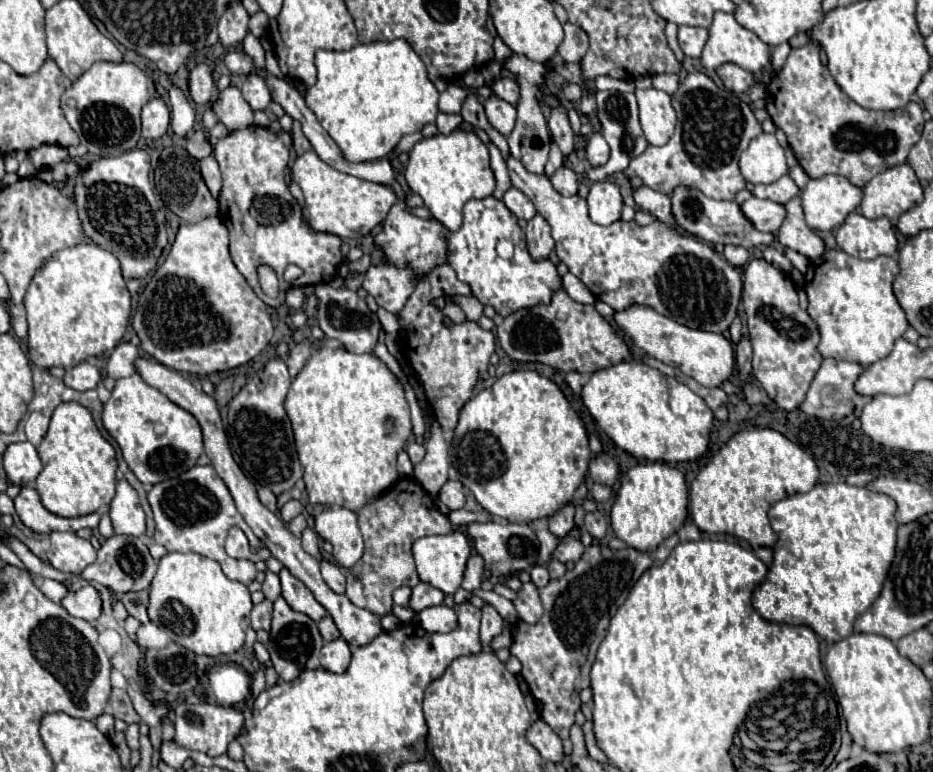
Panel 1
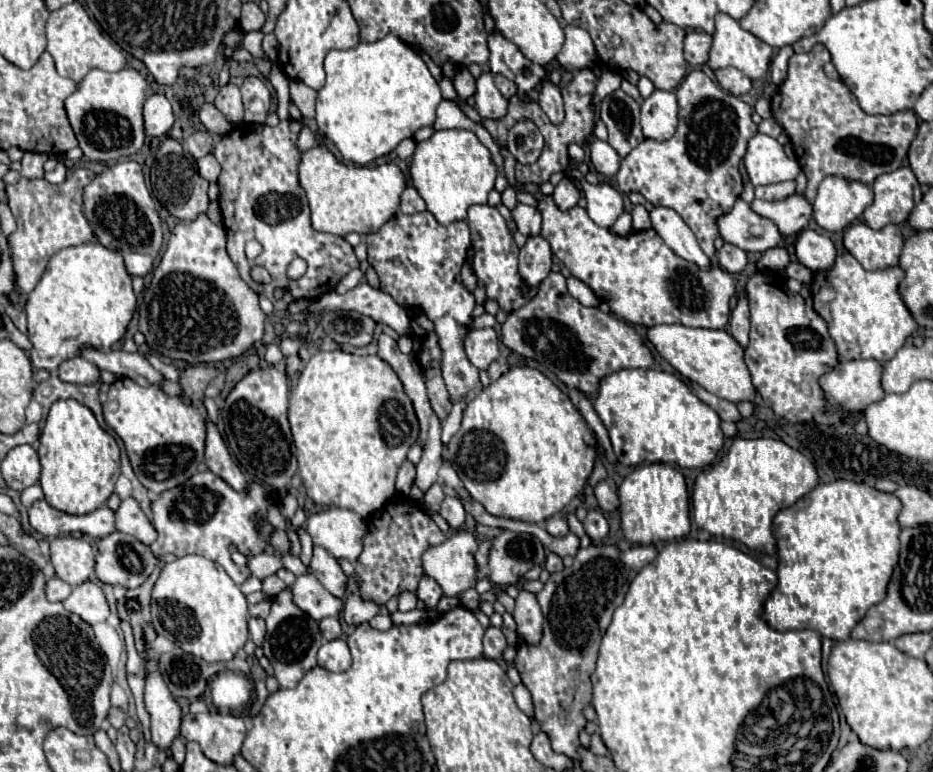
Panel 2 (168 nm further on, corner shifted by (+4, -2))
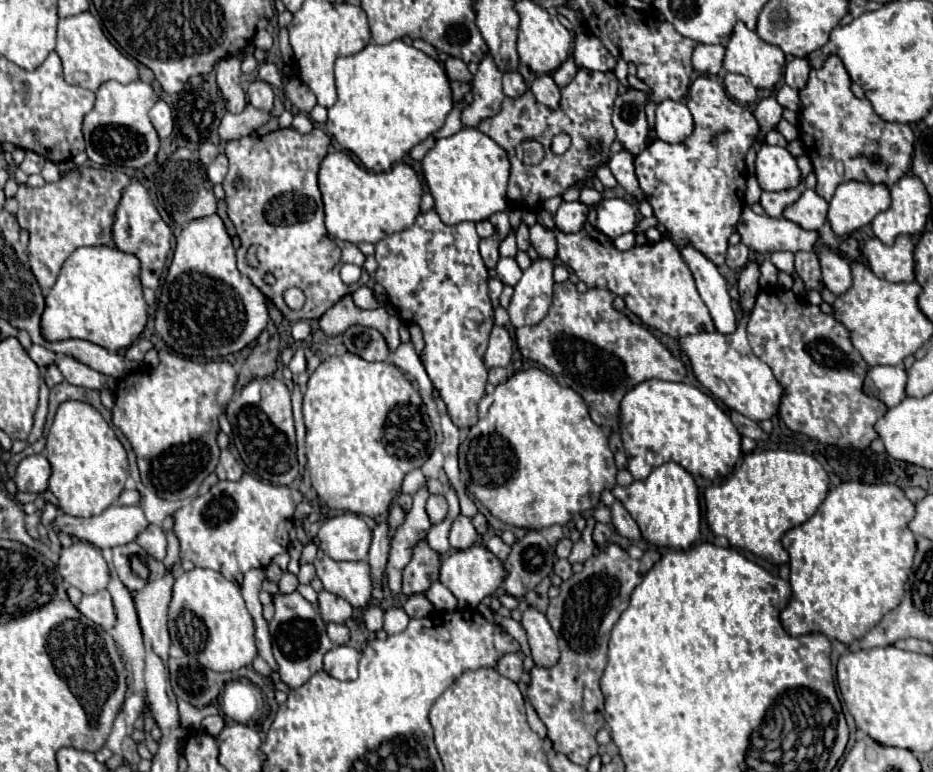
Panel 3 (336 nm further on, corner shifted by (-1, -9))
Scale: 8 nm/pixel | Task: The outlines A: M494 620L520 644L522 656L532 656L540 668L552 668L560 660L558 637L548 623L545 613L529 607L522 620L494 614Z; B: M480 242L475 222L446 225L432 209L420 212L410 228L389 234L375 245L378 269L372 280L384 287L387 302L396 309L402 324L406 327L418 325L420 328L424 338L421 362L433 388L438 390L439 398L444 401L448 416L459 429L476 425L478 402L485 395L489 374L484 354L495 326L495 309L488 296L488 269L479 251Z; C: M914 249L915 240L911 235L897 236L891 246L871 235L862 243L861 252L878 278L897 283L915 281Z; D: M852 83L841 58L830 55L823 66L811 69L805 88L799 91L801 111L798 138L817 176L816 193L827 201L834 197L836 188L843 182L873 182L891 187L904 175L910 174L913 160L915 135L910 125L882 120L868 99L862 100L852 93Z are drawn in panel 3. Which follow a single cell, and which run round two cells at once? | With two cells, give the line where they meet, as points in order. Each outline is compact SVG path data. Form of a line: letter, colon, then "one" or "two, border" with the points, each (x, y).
A: two, border (521, 622), (527, 638), (531, 654)
B: one
C: one
D: one

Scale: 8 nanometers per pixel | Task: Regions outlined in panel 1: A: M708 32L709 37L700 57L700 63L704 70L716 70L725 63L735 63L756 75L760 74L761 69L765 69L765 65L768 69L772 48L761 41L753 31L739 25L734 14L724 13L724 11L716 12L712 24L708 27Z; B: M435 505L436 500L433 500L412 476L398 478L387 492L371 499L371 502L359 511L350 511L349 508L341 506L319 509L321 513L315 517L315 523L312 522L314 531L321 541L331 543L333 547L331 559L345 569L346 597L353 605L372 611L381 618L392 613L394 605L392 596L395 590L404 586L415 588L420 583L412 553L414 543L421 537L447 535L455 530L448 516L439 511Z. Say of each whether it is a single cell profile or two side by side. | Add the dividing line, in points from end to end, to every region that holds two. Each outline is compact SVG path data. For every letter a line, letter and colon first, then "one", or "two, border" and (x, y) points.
A: one
B: two, border (356, 511), (357, 525), (363, 540), (363, 552), (351, 566), (345, 569)

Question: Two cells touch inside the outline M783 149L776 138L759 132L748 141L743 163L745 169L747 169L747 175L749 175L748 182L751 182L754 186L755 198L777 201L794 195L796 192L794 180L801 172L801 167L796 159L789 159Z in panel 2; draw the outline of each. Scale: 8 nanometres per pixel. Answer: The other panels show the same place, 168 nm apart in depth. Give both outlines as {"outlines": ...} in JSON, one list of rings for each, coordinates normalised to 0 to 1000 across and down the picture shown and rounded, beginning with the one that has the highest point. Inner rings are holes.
{"outlines":[[[[811,172],[802,183],[796,211],[807,241],[827,240],[852,233],[859,223],[853,206],[841,201],[832,179]]],[[[851,233],[838,234],[827,240],[808,241],[808,254],[820,260],[833,260],[841,258],[853,249]]]]}

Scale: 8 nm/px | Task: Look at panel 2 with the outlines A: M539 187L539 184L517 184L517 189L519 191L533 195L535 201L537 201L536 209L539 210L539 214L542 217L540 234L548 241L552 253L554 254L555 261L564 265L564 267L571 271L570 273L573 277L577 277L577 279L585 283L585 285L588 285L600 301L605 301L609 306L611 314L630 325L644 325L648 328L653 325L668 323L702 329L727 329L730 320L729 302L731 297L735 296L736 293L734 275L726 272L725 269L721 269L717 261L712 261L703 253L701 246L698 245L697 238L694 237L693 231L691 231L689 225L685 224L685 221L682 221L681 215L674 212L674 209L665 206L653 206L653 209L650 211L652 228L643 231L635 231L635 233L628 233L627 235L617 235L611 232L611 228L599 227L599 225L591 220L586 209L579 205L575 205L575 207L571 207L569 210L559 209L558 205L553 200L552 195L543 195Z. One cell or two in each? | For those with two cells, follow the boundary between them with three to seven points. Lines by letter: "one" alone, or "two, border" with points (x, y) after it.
A: two, border (652, 227), (658, 236), (678, 256), (704, 269), (713, 261)

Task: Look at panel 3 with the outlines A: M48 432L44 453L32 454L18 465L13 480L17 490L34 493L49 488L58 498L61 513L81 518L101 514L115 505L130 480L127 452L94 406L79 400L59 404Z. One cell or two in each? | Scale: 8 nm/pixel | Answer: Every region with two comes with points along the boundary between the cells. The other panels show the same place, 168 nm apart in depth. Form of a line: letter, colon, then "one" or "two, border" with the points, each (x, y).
A: two, border (44, 453), (50, 467), (49, 487)

